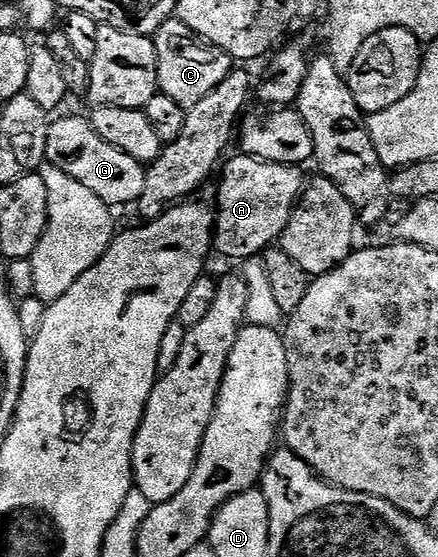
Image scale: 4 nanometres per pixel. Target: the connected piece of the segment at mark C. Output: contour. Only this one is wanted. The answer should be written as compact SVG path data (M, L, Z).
M178 18L167 20L161 28L156 31L156 53L158 54L158 82L160 91L165 92L178 106L190 109L198 106L222 78L226 78L232 72L234 61L232 55L218 46L207 43L196 35L186 22Z

